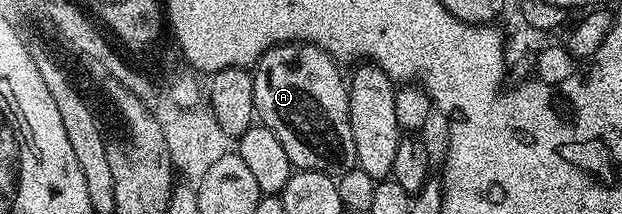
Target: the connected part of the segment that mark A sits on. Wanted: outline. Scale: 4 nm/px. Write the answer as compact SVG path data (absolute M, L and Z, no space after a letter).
M302 42L275 44L254 65L255 115L262 127L277 134L292 169L338 178L357 166L349 122L349 84L338 66L336 57L316 44Z

